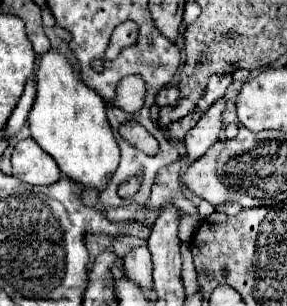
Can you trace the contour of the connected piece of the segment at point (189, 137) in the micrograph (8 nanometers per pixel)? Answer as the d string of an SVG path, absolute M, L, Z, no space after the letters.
M219 97L213 101L213 105L205 111L205 115L197 121L195 127L191 127L185 135L185 147L191 161L199 159L207 153L207 149L219 139L219 133L223 129L223 111L225 111L225 99Z

